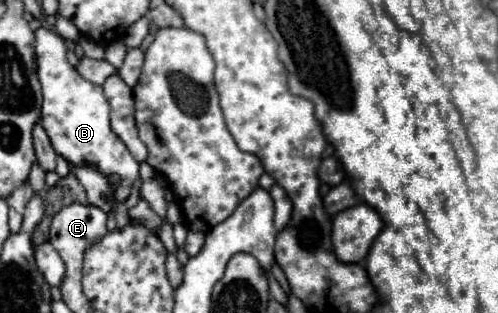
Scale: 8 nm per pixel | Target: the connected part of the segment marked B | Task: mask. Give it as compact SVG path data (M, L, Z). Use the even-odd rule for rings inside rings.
M39 28L35 32L35 58L37 76L43 86L41 126L49 134L55 152L67 158L67 162L87 162L89 166L97 166L103 174L119 174L121 184L115 188L115 196L117 202L123 202L129 196L133 180L139 176L139 162L111 132L111 108L103 94L103 88L91 84L77 70L73 70L67 60L67 44L55 30Z

